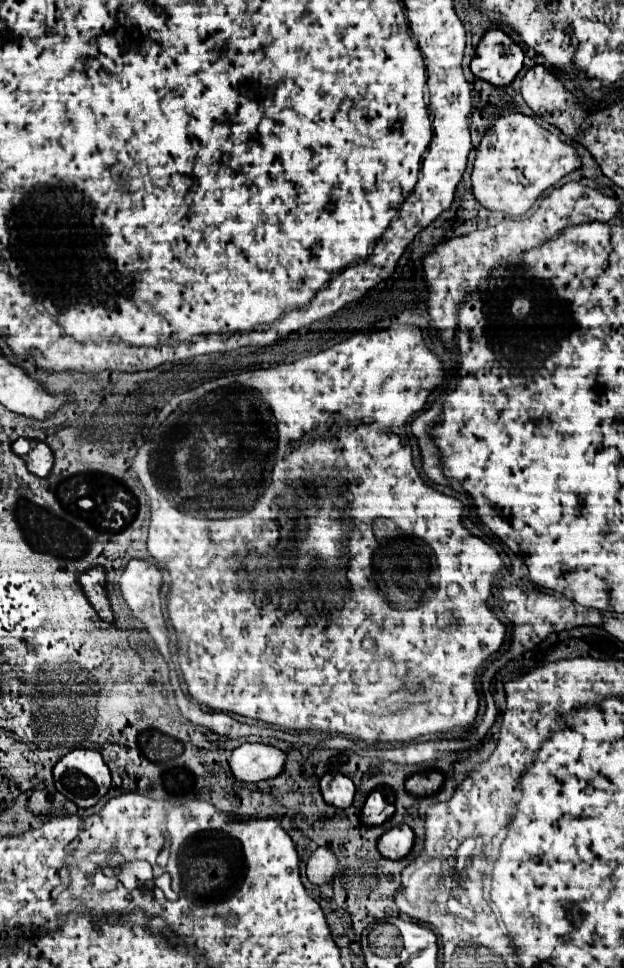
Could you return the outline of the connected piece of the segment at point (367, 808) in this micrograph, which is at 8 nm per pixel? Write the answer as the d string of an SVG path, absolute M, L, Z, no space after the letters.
M374 790L362 808L362 822L366 826L380 826L392 814L394 814L394 802L388 798L386 792Z

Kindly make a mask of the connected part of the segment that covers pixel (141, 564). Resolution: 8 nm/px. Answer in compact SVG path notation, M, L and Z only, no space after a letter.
M131 560L120 578L120 594L126 600L132 616L144 622L144 626L158 626L162 622L160 612L160 568L152 562Z

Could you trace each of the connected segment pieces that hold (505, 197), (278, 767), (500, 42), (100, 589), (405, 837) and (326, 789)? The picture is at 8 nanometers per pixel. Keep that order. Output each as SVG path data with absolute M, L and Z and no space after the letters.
M506 110L482 138L472 170L472 190L482 206L506 212L508 216L520 216L546 188L576 168L580 168L580 160L570 144L536 124L534 118Z
M242 744L230 756L230 770L238 782L274 778L284 768L284 752L268 744Z
M488 30L470 64L472 74L492 86L510 86L522 70L524 52L502 30Z
M92 566L88 568L86 572L78 574L78 582L88 598L88 602L94 606L96 614L106 620L106 622L112 622L114 616L112 616L112 610L110 610L110 602L106 598L106 590L104 590L104 584L106 584L106 576L104 576L104 568L102 566Z
M400 824L388 830L378 840L380 854L390 860L404 860L410 854L412 846L414 846L414 832L408 824Z
M326 774L320 780L320 790L326 804L334 808L348 808L354 800L354 784L344 774Z

